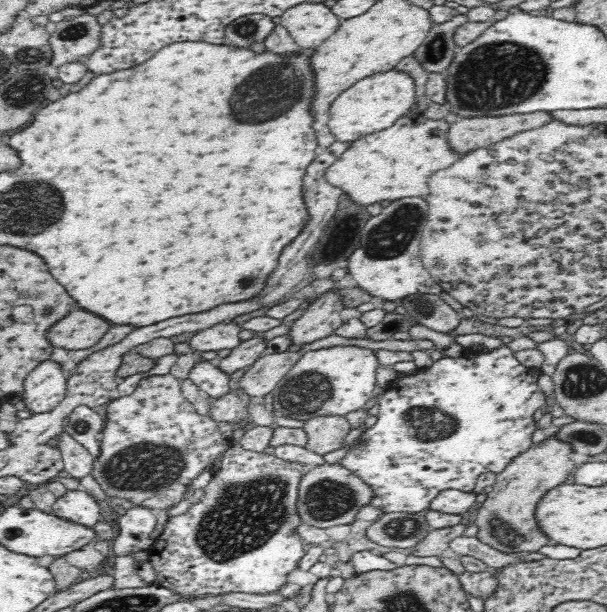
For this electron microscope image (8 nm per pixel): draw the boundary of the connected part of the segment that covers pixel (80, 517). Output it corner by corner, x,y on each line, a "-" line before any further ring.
76,489
65,490
62,496
56,498
53,504
53,514
58,518
71,520
74,524
81,524
93,528
100,516
98,503
86,491

